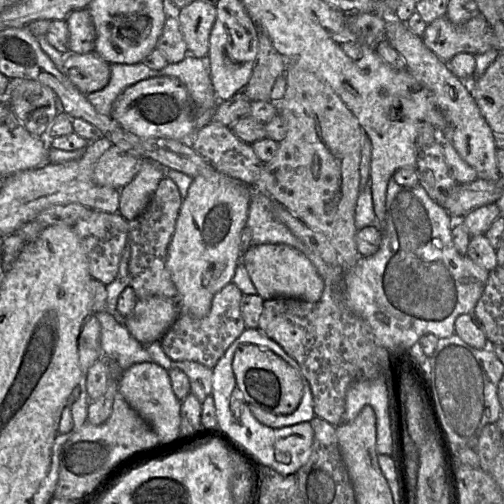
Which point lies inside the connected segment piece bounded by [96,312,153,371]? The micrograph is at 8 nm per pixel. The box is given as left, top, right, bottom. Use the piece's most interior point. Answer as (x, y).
(117, 345)

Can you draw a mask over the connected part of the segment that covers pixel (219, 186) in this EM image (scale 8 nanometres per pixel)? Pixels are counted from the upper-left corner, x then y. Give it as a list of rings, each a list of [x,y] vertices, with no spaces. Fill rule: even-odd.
[[[217,170],[211,177],[199,175],[192,179],[176,220],[166,262],[178,291],[180,312],[205,317],[214,295],[232,283],[236,267],[241,263],[240,234],[246,227],[254,192],[253,186]]]

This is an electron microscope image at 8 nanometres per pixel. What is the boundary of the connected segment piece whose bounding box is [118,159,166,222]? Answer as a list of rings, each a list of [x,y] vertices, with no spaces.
[[[142,159],[142,165],[134,179],[120,190],[120,214],[127,222],[137,218],[148,206],[166,169],[153,160]]]

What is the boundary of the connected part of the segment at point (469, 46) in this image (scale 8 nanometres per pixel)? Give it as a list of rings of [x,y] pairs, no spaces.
[[[478,13],[463,24],[454,24],[442,16],[427,24],[423,43],[442,61],[447,63],[459,53],[482,54],[493,47],[493,29],[485,17]]]

